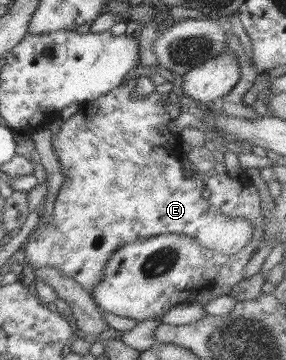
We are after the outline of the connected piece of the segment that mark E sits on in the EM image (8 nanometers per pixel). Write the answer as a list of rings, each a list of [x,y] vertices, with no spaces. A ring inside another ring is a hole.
[[[126,77],[119,87],[80,104],[76,114],[63,121],[59,132],[52,136],[52,152],[65,174],[61,175],[64,179],[53,202],[51,218],[46,223],[39,220],[34,233],[30,232],[23,242],[28,269],[55,267],[64,277],[89,291],[100,279],[100,272],[111,253],[136,238],[145,240],[158,234],[184,234],[224,255],[237,252],[250,239],[252,228],[244,218],[228,218],[209,206],[204,177],[187,168],[178,136],[166,130],[170,118],[162,105],[163,97],[153,91],[140,98],[131,98],[135,79]]]

